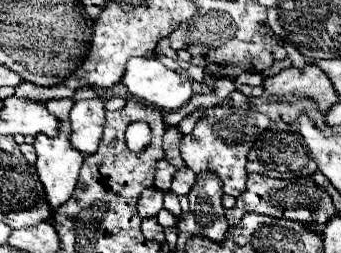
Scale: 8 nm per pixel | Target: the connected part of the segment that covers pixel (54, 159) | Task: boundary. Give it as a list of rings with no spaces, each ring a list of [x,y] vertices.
[[[53,99],[53,101],[47,101],[47,109],[61,121],[61,129],[59,129],[59,135],[49,139],[47,135],[37,135],[35,137],[35,153],[37,153],[37,175],[45,187],[45,195],[47,195],[47,201],[51,203],[51,211],[55,211],[57,207],[61,207],[67,199],[71,199],[71,193],[77,185],[77,175],[79,175],[79,169],[81,169],[81,163],[83,163],[83,157],[79,151],[75,151],[69,143],[69,111],[73,107],[73,101],[71,99]]]

